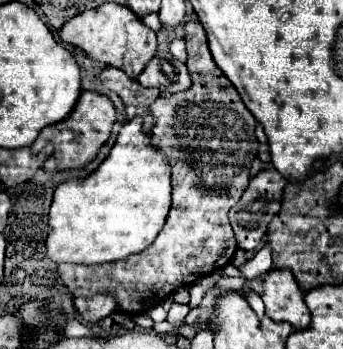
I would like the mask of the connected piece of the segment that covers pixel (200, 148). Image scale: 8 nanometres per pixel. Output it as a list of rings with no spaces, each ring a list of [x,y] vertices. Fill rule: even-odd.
[[[186,21],[184,23],[184,41],[188,49],[188,71],[192,79],[192,87],[184,93],[160,93],[160,97],[152,103],[152,115],[156,119],[156,127],[152,129],[152,141],[166,153],[170,167],[172,167],[172,209],[166,219],[162,233],[156,241],[144,249],[142,253],[128,257],[126,261],[118,261],[112,265],[112,279],[110,271],[104,265],[60,265],[58,273],[64,285],[70,289],[74,297],[92,297],[96,293],[112,293],[116,297],[118,309],[130,315],[146,313],[154,305],[162,303],[172,291],[184,285],[192,285],[200,275],[220,271],[234,259],[236,253],[236,239],[228,221],[228,211],[232,205],[238,203],[240,195],[244,193],[250,181],[250,163],[258,151],[258,139],[254,135],[256,119],[246,109],[242,99],[238,97],[234,85],[224,77],[224,73],[214,65],[210,57],[206,33],[200,21]]]

